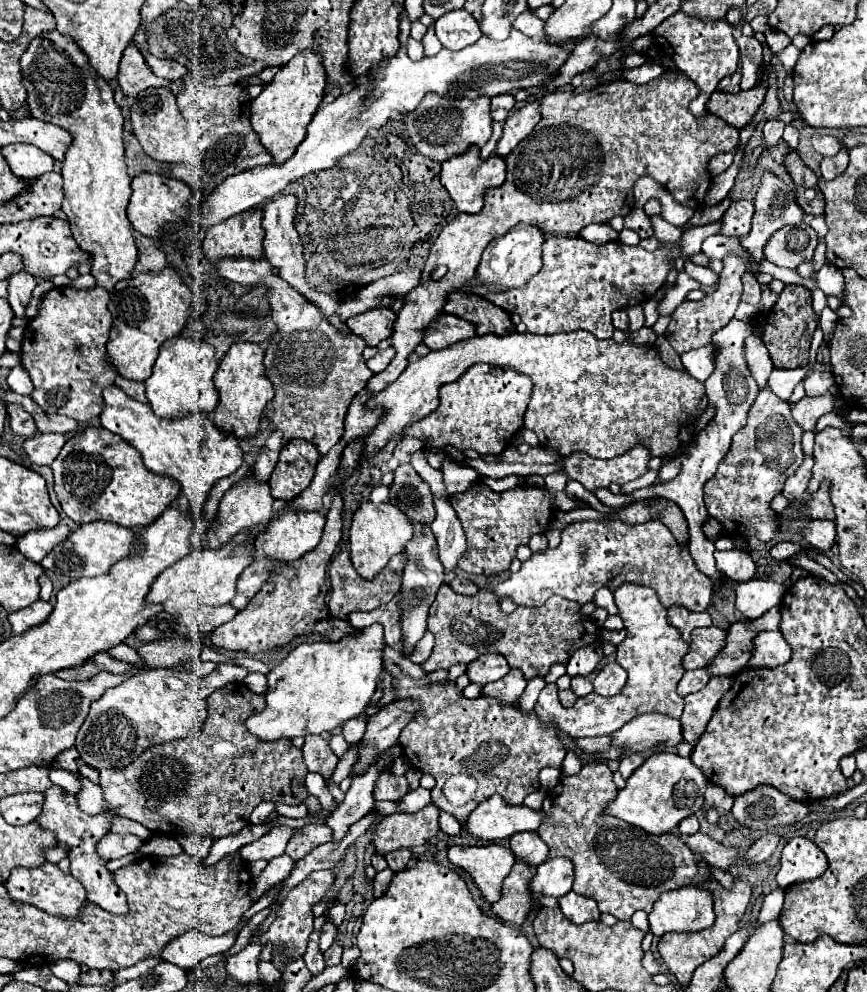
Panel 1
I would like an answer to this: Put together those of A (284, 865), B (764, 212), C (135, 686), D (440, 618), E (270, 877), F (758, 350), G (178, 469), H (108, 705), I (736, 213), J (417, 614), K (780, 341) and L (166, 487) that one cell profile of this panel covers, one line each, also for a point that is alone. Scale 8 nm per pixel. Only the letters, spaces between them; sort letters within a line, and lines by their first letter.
A E
B
C H
D
F
G
I
J
K
L

